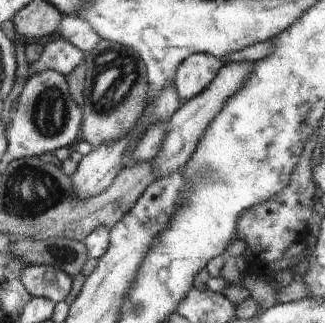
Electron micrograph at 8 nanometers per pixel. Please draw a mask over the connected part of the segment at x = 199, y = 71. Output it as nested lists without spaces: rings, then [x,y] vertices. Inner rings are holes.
[[[205,53],[190,55],[179,65],[177,77],[173,82],[177,94],[183,100],[197,97],[213,84],[214,78],[218,76],[217,72],[221,72],[219,70],[221,66],[223,62],[217,60],[215,55]]]

